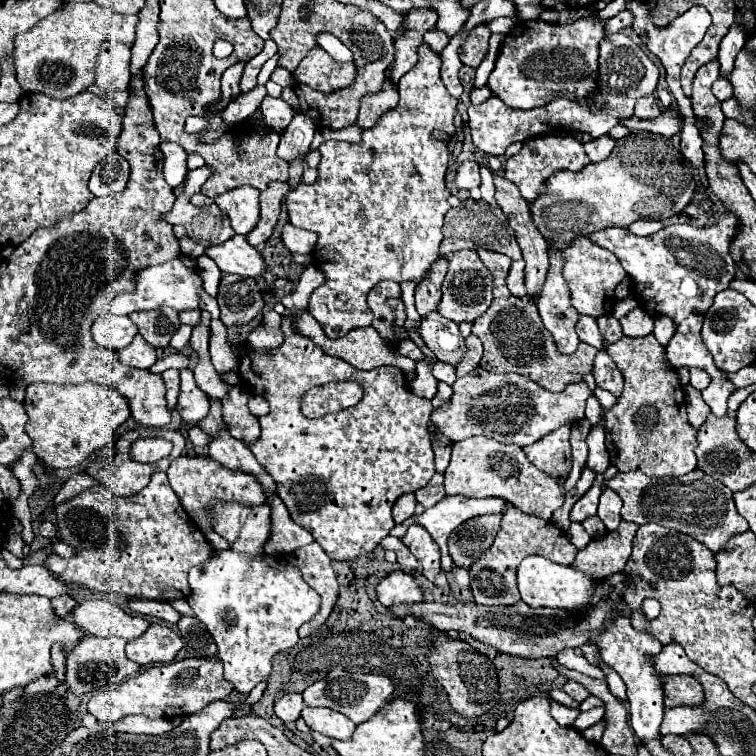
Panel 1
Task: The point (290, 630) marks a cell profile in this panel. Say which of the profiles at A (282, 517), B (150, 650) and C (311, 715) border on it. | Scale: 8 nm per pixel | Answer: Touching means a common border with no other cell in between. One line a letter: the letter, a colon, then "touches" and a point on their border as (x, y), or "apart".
A: touches (275, 554)
B: apart
C: apart

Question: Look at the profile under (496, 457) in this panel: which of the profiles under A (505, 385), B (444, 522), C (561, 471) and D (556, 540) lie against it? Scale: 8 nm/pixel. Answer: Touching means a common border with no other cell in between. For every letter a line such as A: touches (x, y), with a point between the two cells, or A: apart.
A: touches (491, 438)
B: touches (478, 497)
C: touches (538, 468)
D: touches (528, 513)

